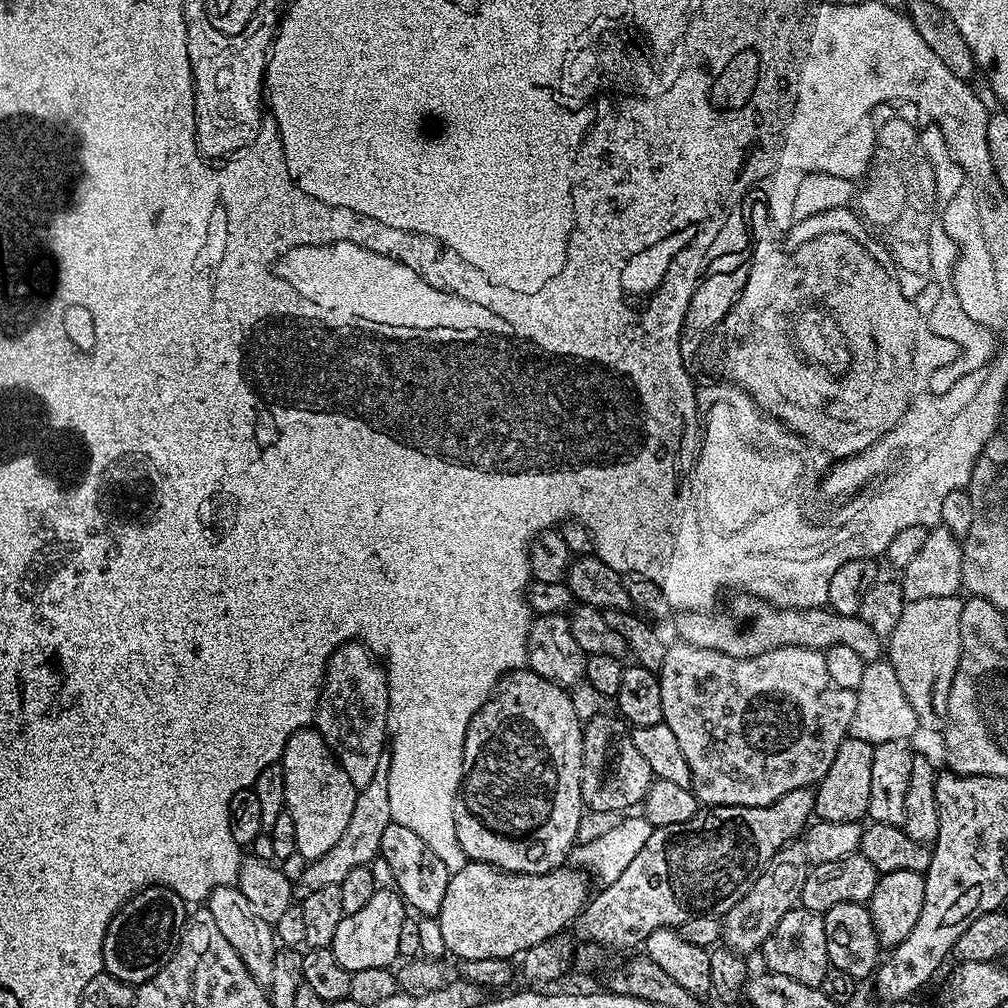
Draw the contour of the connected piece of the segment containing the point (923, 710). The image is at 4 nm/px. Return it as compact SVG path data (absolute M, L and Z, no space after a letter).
M959 595L907 601L898 626L886 640L886 660L892 664L898 683L906 698L910 698L910 706L914 706L914 714L924 730L929 728L939 733L948 722L950 686L962 655L960 615L963 605L964 600Z

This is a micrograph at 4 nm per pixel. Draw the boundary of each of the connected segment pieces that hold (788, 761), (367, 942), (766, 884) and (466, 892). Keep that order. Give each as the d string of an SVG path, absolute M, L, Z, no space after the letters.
M683 642L669 643L664 649L664 661L658 670L660 678L660 689L662 690L662 714L664 715L663 724L670 726L670 730L674 730L674 738L678 738L678 746L682 746L682 754L686 756L686 762L692 771L691 789L696 794L696 799L701 805L711 806L766 806L770 802L774 802L778 798L782 798L782 794L790 794L790 790L798 790L799 788L812 788L819 784L821 778L826 774L826 770L830 770L830 762L834 762L834 754L838 754L838 746L842 746L842 742L849 737L849 728L851 719L854 718L856 706L856 693L846 690L842 686L838 686L826 671L826 658L824 652L818 648L803 648L802 646L782 646L778 650L770 650L766 654L758 654L754 658L730 658L730 654L722 654L718 650L706 650L702 646L690 646Z
M377 887L374 898L370 898L362 910L344 915L342 922L338 922L338 930L334 930L330 945L334 958L350 973L371 970L374 966L392 968L400 956L398 937L405 919L406 905L400 893L391 887Z
M793 842L781 849L774 857L772 863L760 873L758 882L742 898L742 902L735 904L727 914L722 917L722 940L727 947L735 952L749 954L755 950L763 949L766 938L778 926L782 914L800 904L802 885L806 882L806 874L810 867L808 855L804 852L804 845Z
M473 860L451 873L438 917L447 951L461 961L494 958L511 961L519 952L559 937L590 899L583 871L571 866L546 874L503 872Z

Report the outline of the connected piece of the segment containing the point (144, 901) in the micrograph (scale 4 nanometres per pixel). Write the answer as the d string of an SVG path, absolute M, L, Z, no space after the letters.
M159 886L141 888L122 905L106 930L102 946L104 972L124 984L153 980L176 949L185 919L186 901L181 893Z

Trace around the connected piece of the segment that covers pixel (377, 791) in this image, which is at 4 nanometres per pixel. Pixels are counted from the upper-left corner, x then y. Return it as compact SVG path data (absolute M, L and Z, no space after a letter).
M384 751L382 757L378 758L377 769L374 770L374 776L370 778L369 785L359 789L356 795L353 817L350 818L346 832L342 834L342 838L338 840L334 848L328 850L322 858L304 866L303 877L296 884L299 891L302 889L302 892L307 894L325 886L340 885L352 870L369 865L379 855L383 831L392 821L389 792L391 761L392 757L389 751Z

